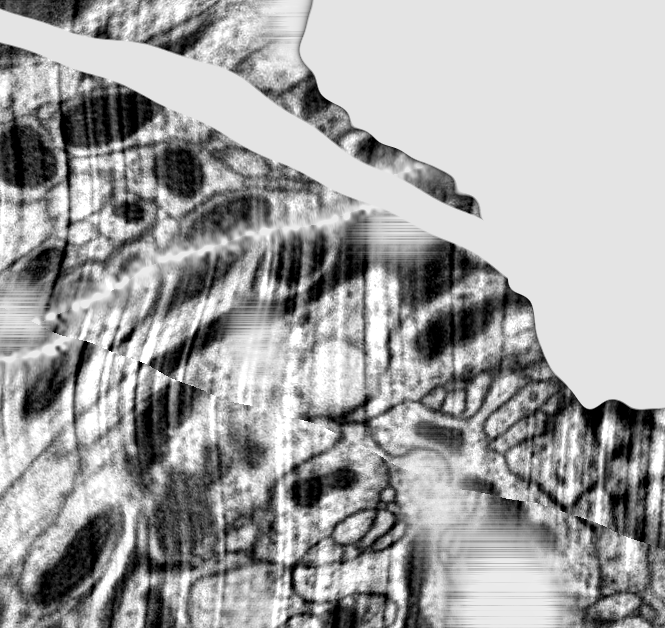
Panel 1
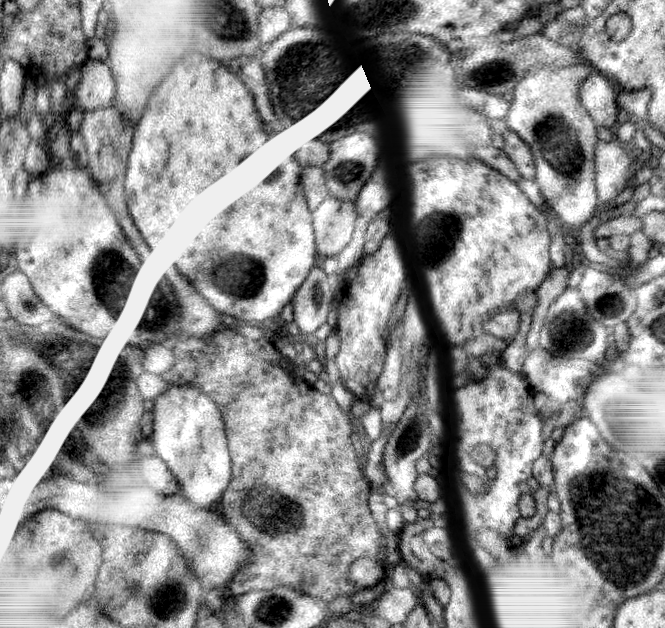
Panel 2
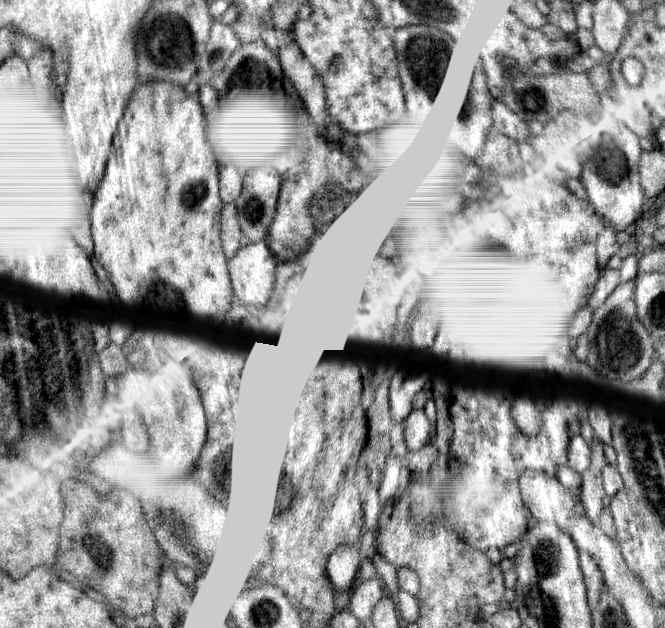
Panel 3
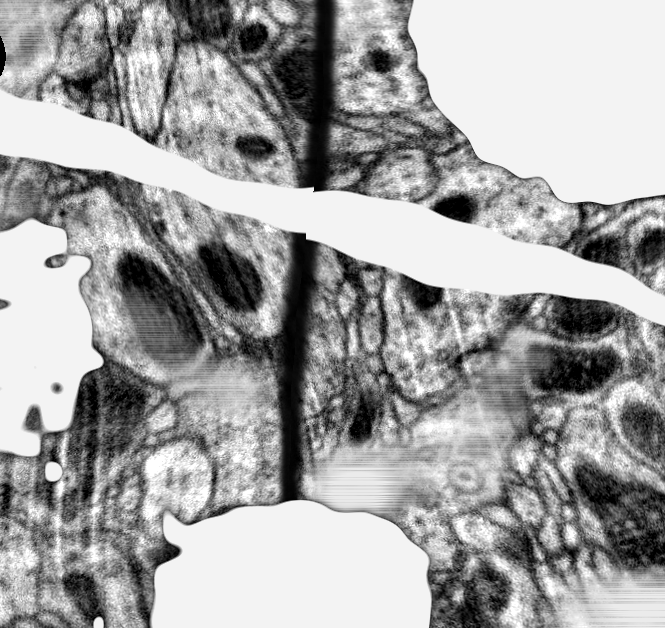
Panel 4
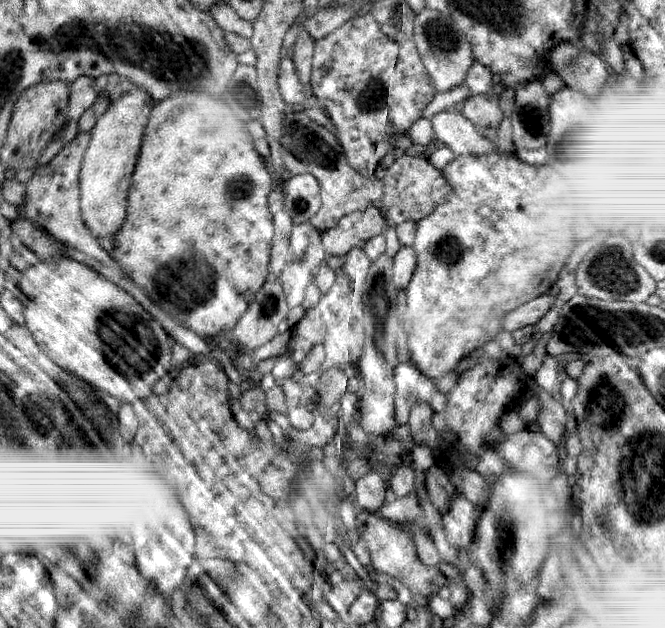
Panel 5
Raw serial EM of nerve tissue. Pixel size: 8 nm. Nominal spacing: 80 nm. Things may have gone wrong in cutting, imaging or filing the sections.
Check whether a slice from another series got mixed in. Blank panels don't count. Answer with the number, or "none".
1

